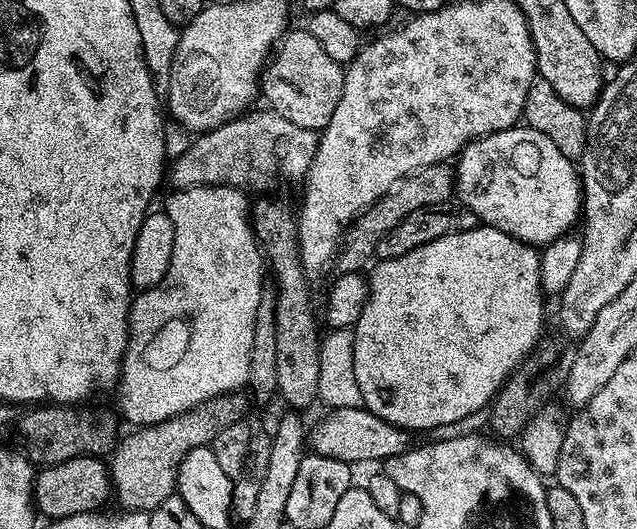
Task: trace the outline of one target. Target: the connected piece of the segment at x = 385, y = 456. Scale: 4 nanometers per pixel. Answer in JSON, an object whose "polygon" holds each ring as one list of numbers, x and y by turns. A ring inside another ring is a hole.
{"polygon":[[361,406,358,408,337,408,327,413,328,417,310,432,310,448,317,456,338,458,342,462,359,466,363,460,383,462,408,451,409,433,402,428,396,428,390,422,378,418,378,414]]}

